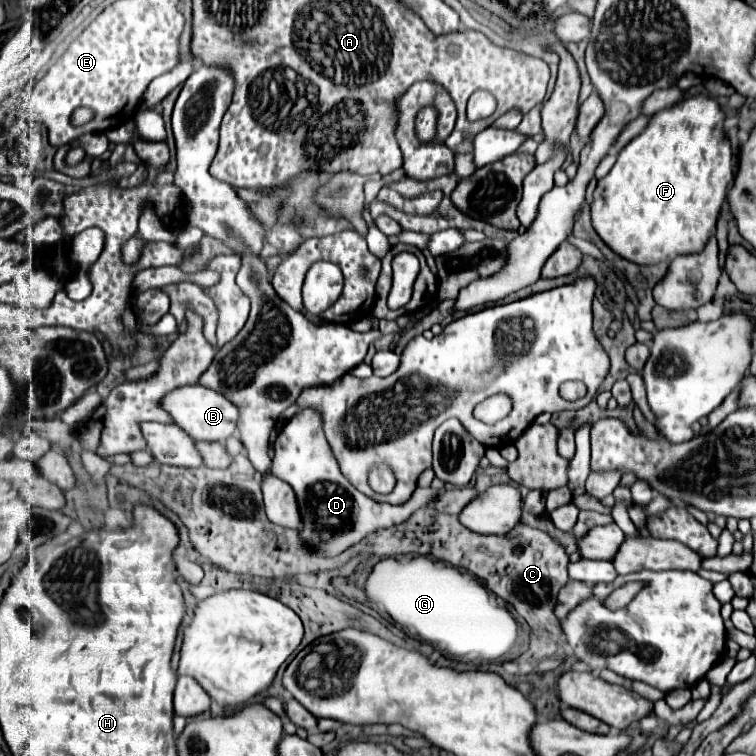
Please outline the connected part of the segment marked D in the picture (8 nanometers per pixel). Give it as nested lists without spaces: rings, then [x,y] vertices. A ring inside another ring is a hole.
[[[303,410],[303,414],[297,414],[297,418],[291,418],[279,432],[271,474],[295,490],[301,514],[299,540],[313,556],[321,558],[339,556],[347,548],[359,544],[367,534],[405,522],[415,510],[427,506],[437,496],[437,490],[433,488],[417,488],[405,504],[393,506],[375,502],[355,490],[355,486],[341,474],[327,446],[325,434],[319,426],[319,414],[311,414],[311,410]]]

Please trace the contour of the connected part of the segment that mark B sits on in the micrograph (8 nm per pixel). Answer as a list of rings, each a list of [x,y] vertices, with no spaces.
[[[201,384],[173,390],[171,394],[167,394],[167,398],[163,398],[163,408],[175,418],[175,424],[187,430],[187,434],[191,434],[191,438],[195,440],[225,442],[229,436],[237,432],[239,408],[229,398],[225,398],[221,392],[205,388]]]

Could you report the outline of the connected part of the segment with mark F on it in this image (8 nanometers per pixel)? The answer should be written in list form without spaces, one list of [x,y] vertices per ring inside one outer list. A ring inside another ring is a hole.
[[[697,94],[697,96],[691,96],[691,98],[685,98],[677,104],[673,104],[671,108],[663,108],[659,110],[647,124],[647,128],[635,136],[617,156],[617,162],[615,166],[611,168],[611,172],[601,178],[597,182],[597,188],[595,188],[595,194],[593,194],[593,204],[591,204],[591,218],[593,218],[593,228],[597,230],[597,234],[605,240],[605,244],[617,252],[619,256],[631,260],[631,262],[637,262],[637,264],[657,264],[657,262],[663,262],[663,260],[669,260],[673,258],[675,254],[695,254],[697,250],[701,250],[705,244],[707,244],[707,238],[713,234],[715,230],[715,222],[717,222],[717,216],[719,216],[719,210],[721,210],[721,204],[725,200],[725,194],[727,194],[727,184],[731,182],[733,178],[733,156],[731,156],[731,148],[727,144],[727,138],[725,138],[725,112],[723,108],[719,106],[717,98],[713,96],[705,96],[705,94]]]

